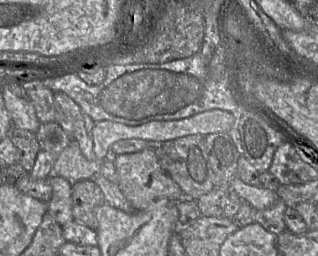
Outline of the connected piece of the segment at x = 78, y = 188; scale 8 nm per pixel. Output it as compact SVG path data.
M82 180L72 185L72 211L75 221L96 231L96 210L103 203L103 193L94 181Z

